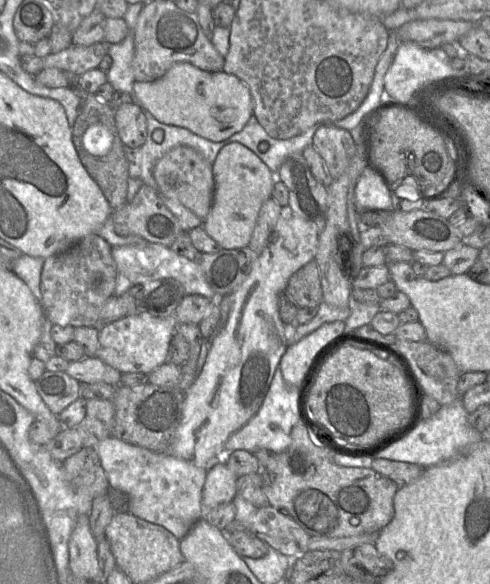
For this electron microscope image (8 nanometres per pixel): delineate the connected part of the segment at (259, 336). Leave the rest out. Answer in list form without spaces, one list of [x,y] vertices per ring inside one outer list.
[[[289,206],[282,208],[283,216],[268,245],[256,256],[246,279],[231,293],[228,319],[214,335],[202,371],[186,391],[182,419],[168,451],[207,471],[222,460],[229,437],[260,409],[288,347],[287,326],[279,315],[279,295],[286,291],[290,277],[317,253],[317,224],[294,215]]]

